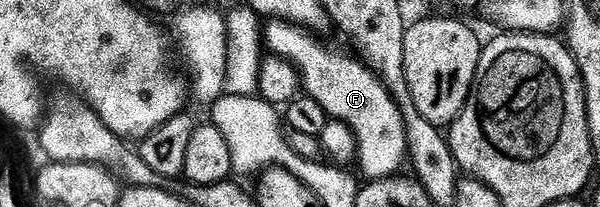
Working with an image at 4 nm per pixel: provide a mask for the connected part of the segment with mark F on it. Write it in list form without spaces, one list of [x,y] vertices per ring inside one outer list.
[[[271,19],[264,28],[264,40],[269,51],[275,57],[289,60],[297,68],[305,95],[315,99],[330,120],[344,122],[354,131],[358,140],[357,163],[362,164],[362,172],[366,178],[381,180],[395,175],[401,169],[398,167],[405,165],[408,160],[404,118],[400,118],[396,102],[365,64],[352,58],[348,60],[336,56],[313,39],[317,40],[307,31],[281,20]]]

